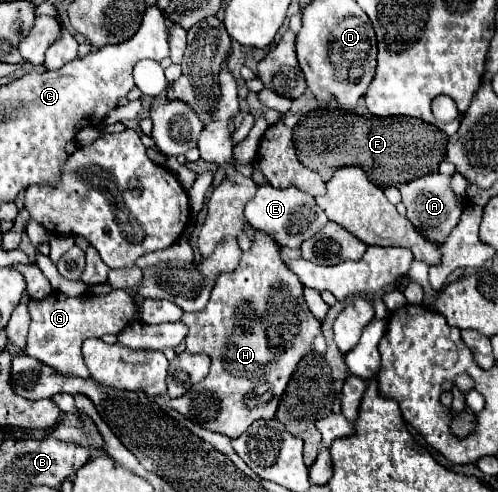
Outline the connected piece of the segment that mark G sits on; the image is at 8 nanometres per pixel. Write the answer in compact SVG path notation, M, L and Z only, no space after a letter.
M52 291L46 299L30 299L30 331L26 339L26 353L60 373L76 375L86 379L88 367L82 359L82 343L88 337L102 337L106 333L120 333L134 317L134 301L128 293L108 293L108 295L80 295L68 297L60 291Z

